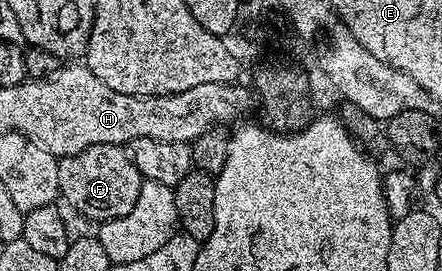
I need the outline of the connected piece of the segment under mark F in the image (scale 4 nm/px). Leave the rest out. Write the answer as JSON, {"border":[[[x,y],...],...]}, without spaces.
{"border":[[[95,145],[78,151],[78,155],[59,158],[58,187],[60,197],[68,200],[84,217],[93,223],[109,221],[134,211],[140,188],[145,180],[132,161],[131,152],[123,145]]]}

